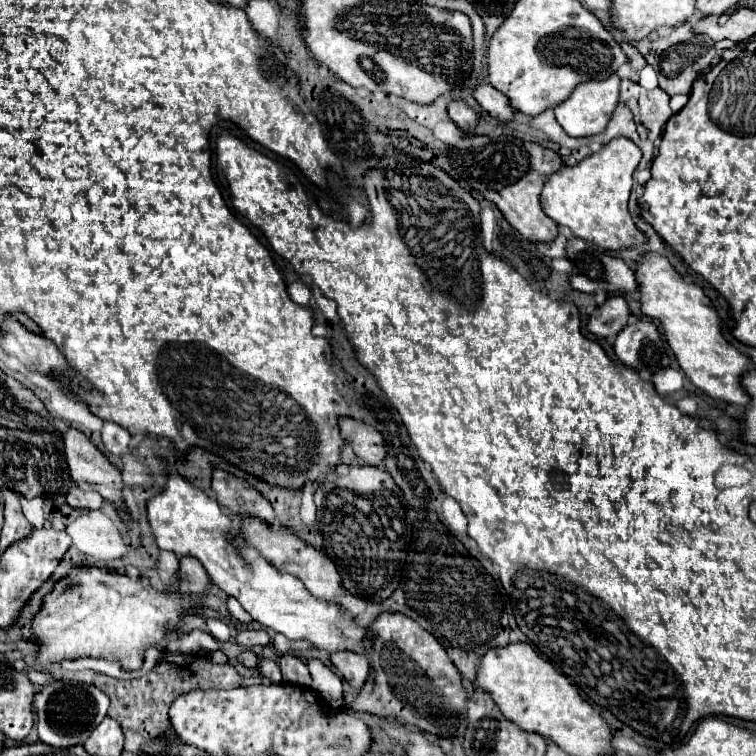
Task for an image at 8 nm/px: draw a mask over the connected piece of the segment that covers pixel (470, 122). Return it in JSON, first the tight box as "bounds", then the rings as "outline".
{"bounds":[448,101,480,133],"outline":[[[452,101],[448,113],[450,113],[452,121],[466,133],[472,131],[480,123],[480,115],[472,107],[468,107],[464,101]]]}

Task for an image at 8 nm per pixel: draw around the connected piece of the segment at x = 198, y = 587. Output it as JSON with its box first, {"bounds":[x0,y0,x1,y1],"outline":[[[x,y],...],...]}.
{"bounds":[178,557,210,597],"outline":[[[180,557],[178,573],[180,573],[180,579],[182,579],[184,591],[188,591],[190,595],[196,595],[196,597],[206,593],[210,577],[196,557]]]}

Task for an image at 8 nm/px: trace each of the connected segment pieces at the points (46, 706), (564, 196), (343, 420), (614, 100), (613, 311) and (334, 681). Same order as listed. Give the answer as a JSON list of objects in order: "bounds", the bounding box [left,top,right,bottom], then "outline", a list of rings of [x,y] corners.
[{"bounds":[34,679,108,749],"outline":[[[60,679],[56,683],[50,683],[42,687],[34,695],[34,709],[38,715],[38,737],[42,743],[58,747],[58,749],[68,749],[74,745],[82,745],[90,733],[102,723],[102,719],[108,713],[108,697],[96,689],[92,683],[82,683],[82,681],[70,681],[70,679]]]},{"bounds":[542,137,648,251],"outline":[[[618,137],[604,145],[602,151],[590,155],[576,167],[562,167],[542,189],[542,209],[558,225],[566,225],[578,239],[608,251],[646,245],[648,237],[634,225],[628,213],[628,195],[632,189],[632,173],[642,159],[642,151],[626,137]]]},{"bounds":[338,417,386,465],"outline":[[[338,417],[338,425],[340,425],[340,435],[344,437],[346,445],[352,447],[356,457],[360,457],[368,465],[382,463],[386,455],[384,439],[374,427],[360,425],[354,417]]]},{"bounds":[554,75,620,137],"outline":[[[614,75],[608,77],[606,81],[586,81],[578,85],[578,89],[574,89],[568,101],[554,107],[554,113],[558,123],[570,137],[590,137],[602,133],[608,127],[618,103],[620,103],[620,77]]]},{"bounds":[588,297,632,337],"outline":[[[608,297],[606,303],[600,305],[590,317],[588,331],[598,337],[612,337],[626,327],[630,315],[632,313],[624,297]]]},{"bounds":[308,659,344,699],"outline":[[[310,659],[308,669],[312,675],[312,689],[318,691],[324,699],[342,699],[344,697],[342,679],[336,673],[332,673],[328,667],[324,667],[322,661]]]}]

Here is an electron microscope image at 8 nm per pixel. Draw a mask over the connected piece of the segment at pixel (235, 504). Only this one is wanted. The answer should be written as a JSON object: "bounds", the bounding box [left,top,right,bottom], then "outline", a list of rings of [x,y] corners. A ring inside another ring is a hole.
{"bounds":[212,469,276,523],"outline":[[[214,469],[212,473],[212,489],[218,495],[218,501],[226,505],[236,515],[256,515],[268,523],[274,523],[276,515],[270,501],[256,489],[252,489],[246,481],[234,477],[224,469]]]}

